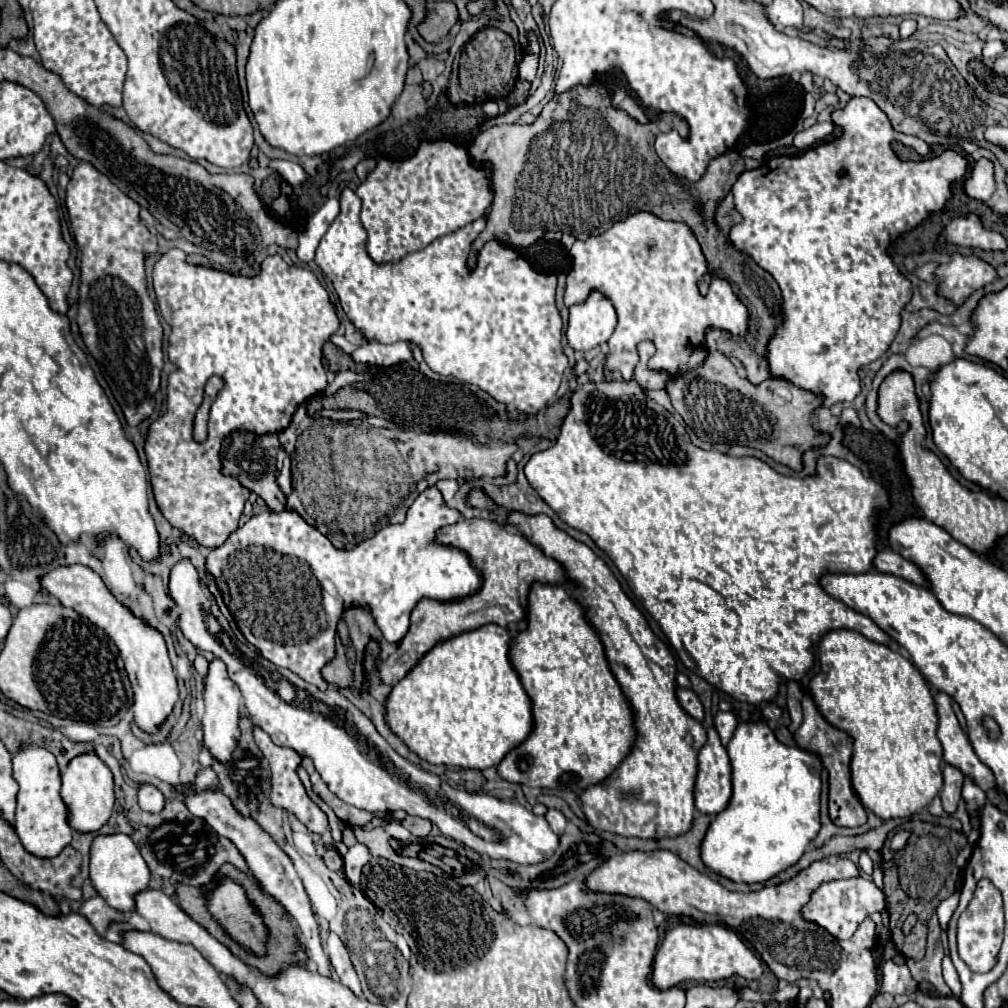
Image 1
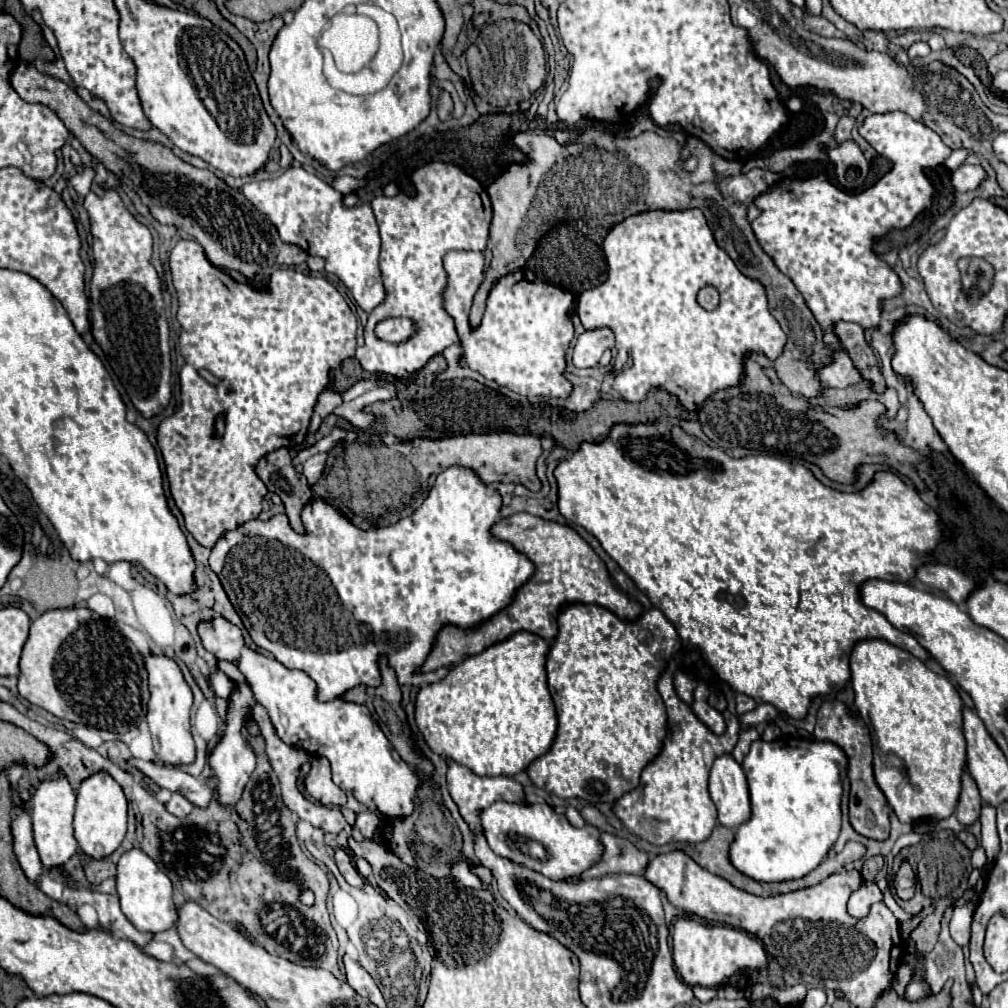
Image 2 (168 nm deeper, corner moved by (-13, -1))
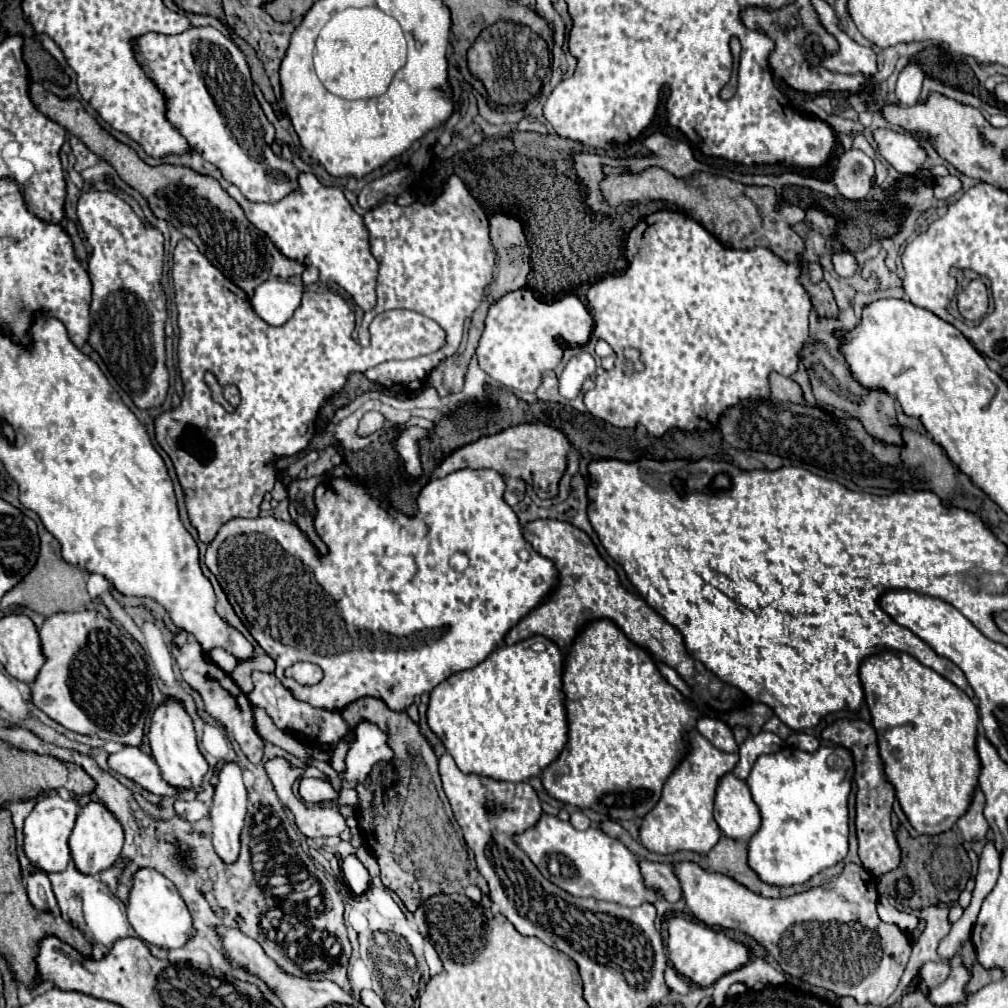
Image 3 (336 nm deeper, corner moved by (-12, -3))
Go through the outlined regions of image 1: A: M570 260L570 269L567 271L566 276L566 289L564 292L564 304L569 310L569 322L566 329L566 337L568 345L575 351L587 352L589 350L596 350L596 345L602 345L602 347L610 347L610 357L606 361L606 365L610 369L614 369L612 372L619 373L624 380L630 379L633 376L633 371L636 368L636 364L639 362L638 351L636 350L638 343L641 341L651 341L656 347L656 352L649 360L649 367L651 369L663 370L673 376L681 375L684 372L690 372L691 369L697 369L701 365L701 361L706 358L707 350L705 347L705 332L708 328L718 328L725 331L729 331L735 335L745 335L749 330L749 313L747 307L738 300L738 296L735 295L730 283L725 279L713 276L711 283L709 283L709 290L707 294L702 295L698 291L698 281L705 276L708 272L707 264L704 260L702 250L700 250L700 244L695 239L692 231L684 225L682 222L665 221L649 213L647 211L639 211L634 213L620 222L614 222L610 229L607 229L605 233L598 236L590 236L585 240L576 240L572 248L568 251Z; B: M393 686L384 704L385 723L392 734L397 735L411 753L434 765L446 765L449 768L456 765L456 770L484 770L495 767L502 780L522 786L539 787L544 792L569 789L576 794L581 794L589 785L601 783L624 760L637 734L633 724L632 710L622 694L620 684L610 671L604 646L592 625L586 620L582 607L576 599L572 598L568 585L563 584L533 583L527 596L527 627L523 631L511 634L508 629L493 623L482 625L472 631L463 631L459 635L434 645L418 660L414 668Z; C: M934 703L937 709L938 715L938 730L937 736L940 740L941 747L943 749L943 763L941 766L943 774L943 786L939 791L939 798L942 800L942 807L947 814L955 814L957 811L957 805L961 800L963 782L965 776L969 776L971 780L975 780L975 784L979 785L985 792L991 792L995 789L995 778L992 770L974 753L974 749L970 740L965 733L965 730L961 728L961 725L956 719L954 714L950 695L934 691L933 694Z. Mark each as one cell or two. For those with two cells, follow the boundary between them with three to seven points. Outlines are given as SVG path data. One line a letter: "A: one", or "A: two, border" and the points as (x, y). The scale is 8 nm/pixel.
A: two, border (567, 308), (583, 300), (594, 288), (601, 291), (617, 315), (617, 323), (605, 345)
B: two, border (513, 634), (507, 656), (530, 701), (532, 724), (529, 733), (494, 766)
C: two, border (943, 763), (952, 764), (964, 776)

